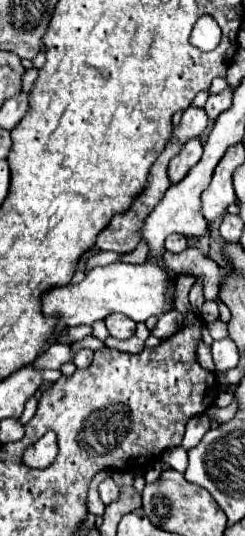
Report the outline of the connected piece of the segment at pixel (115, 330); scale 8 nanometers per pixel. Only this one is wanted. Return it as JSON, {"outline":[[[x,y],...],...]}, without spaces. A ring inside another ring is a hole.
{"outline":[[[114,313],[114,315],[106,317],[104,323],[106,323],[110,335],[116,339],[128,339],[136,331],[136,323],[130,321],[130,317],[126,317],[124,313]]]}

